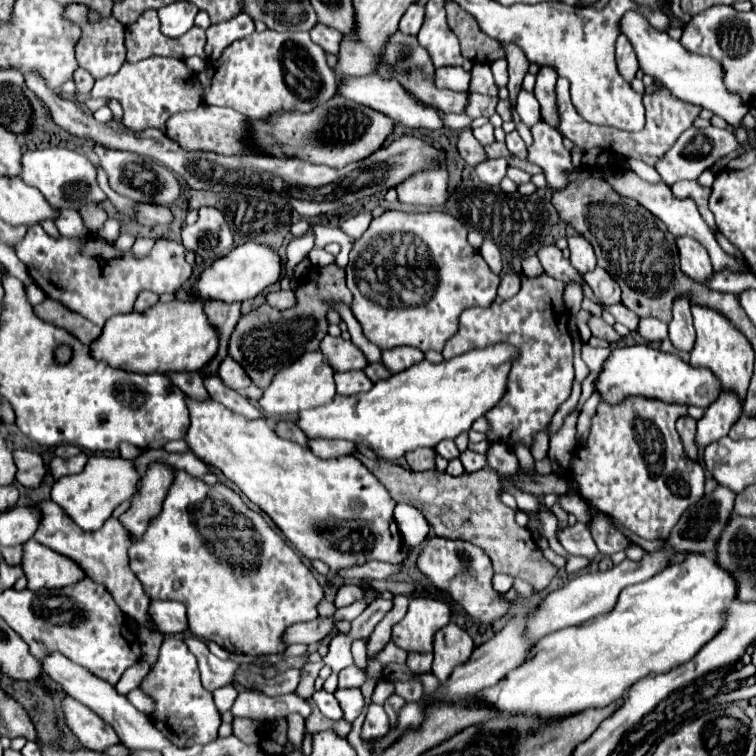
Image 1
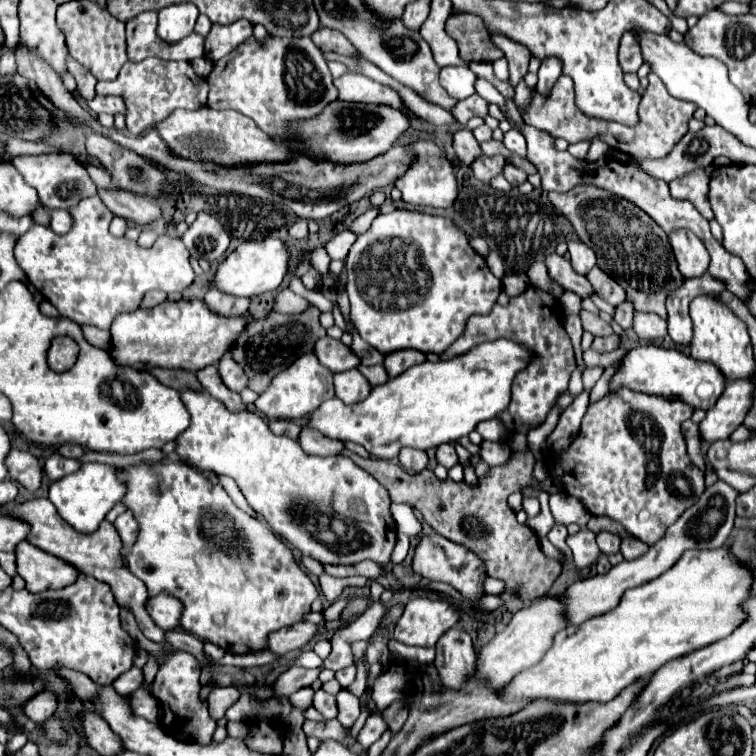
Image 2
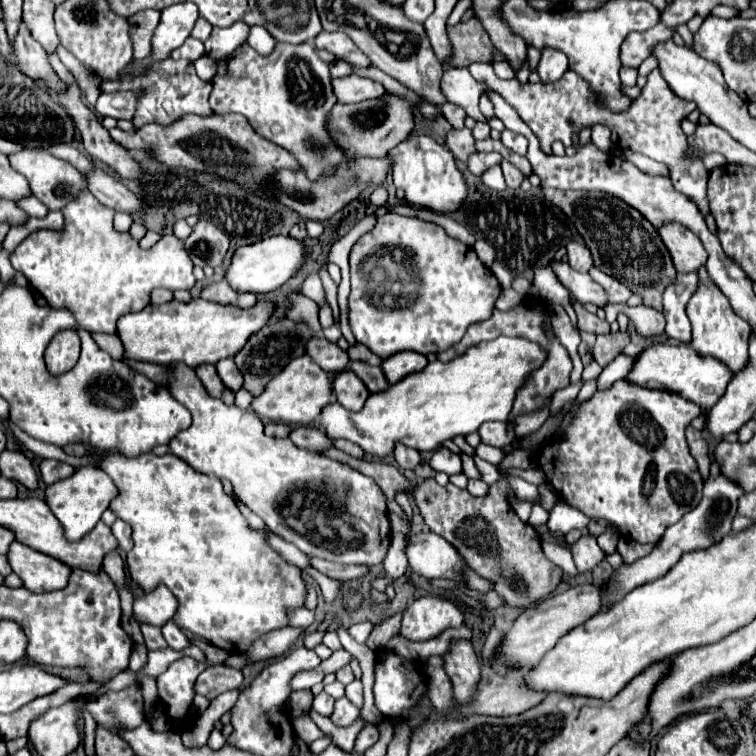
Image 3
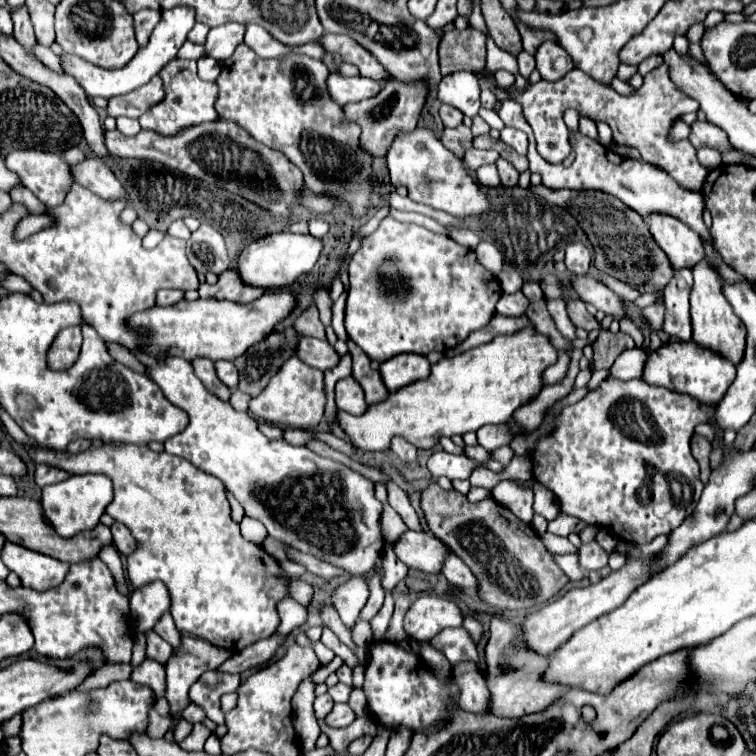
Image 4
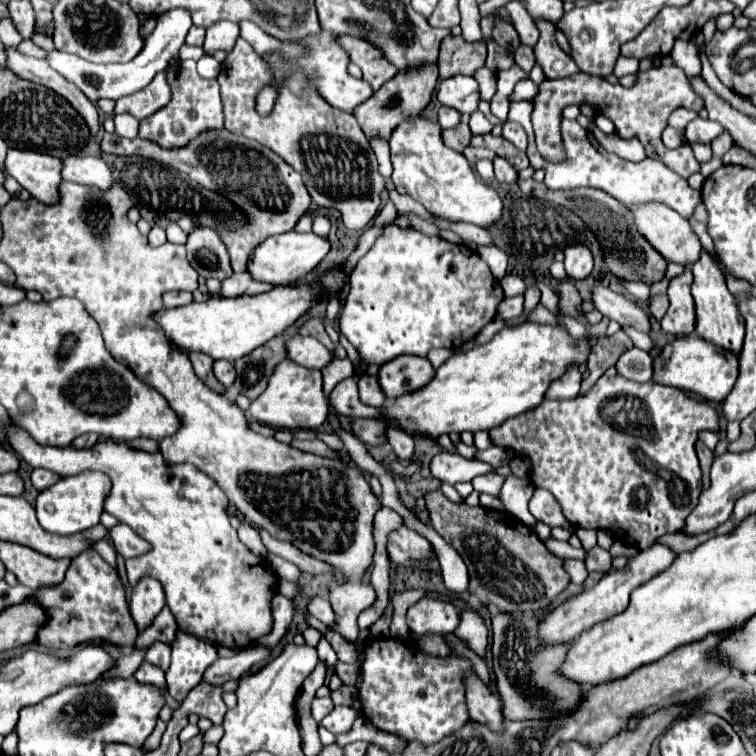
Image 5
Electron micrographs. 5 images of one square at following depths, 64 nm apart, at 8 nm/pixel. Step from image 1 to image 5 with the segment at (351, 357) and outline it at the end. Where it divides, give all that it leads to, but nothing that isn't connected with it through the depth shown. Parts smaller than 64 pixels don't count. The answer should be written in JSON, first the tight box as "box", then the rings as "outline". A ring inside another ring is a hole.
{"box":[284,334,332,368],"outline":[[[288,334],[284,338],[288,358],[300,366],[306,368],[324,368],[332,360],[332,352],[322,348],[322,344],[316,338],[300,336],[300,334]]]}

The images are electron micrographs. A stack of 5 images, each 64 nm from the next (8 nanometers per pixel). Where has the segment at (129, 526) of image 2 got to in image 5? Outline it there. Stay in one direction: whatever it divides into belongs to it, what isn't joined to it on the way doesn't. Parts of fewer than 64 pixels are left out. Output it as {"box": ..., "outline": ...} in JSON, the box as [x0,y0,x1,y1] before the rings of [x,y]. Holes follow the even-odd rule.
{"box":[110,524,150,558],"outline":[[[118,524],[110,530],[110,538],[114,544],[114,550],[122,556],[122,558],[132,558],[132,556],[140,556],[146,554],[150,550],[150,544],[146,540],[142,540],[132,528],[128,528],[126,524]]]}

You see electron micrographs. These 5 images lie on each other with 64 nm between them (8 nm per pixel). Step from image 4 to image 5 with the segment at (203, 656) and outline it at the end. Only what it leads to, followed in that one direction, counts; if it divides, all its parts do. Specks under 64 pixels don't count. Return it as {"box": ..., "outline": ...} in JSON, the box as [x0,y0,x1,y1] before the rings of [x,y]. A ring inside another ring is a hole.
{"box":[166,630,218,700],"outline":[[[178,630],[172,646],[172,664],[166,672],[168,692],[176,700],[184,700],[184,696],[202,680],[204,670],[212,664],[218,654],[216,648],[188,632]]]}

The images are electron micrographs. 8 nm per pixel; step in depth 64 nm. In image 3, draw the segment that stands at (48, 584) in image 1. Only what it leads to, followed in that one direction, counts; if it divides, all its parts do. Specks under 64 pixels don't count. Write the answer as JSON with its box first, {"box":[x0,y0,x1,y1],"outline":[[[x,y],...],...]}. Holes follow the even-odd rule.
{"box":[8,542,68,592],"outline":[[[12,542],[8,548],[8,562],[12,570],[22,578],[24,588],[32,592],[48,592],[64,588],[68,582],[68,568],[64,562],[44,556],[42,552],[36,552],[32,548],[24,548],[24,544]]]}

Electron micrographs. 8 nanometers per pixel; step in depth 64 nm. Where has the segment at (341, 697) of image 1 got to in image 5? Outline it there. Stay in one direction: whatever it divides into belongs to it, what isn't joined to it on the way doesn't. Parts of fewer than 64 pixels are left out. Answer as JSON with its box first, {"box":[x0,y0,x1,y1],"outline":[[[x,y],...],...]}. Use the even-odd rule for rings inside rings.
{"box":[322,706,358,734],"outline":[[[336,706],[324,720],[322,720],[322,726],[326,730],[330,730],[332,734],[346,734],[350,732],[354,720],[358,718],[358,712],[354,708],[348,708],[348,706]]]}

